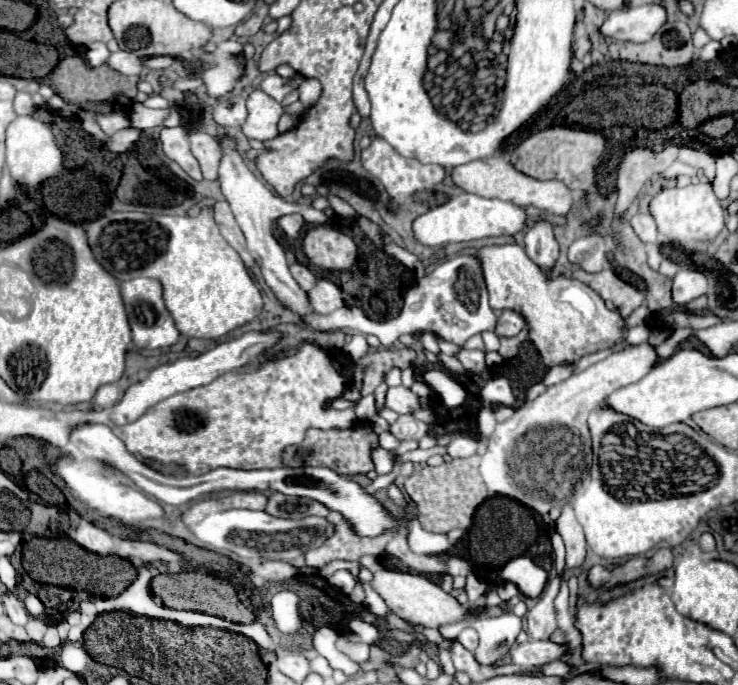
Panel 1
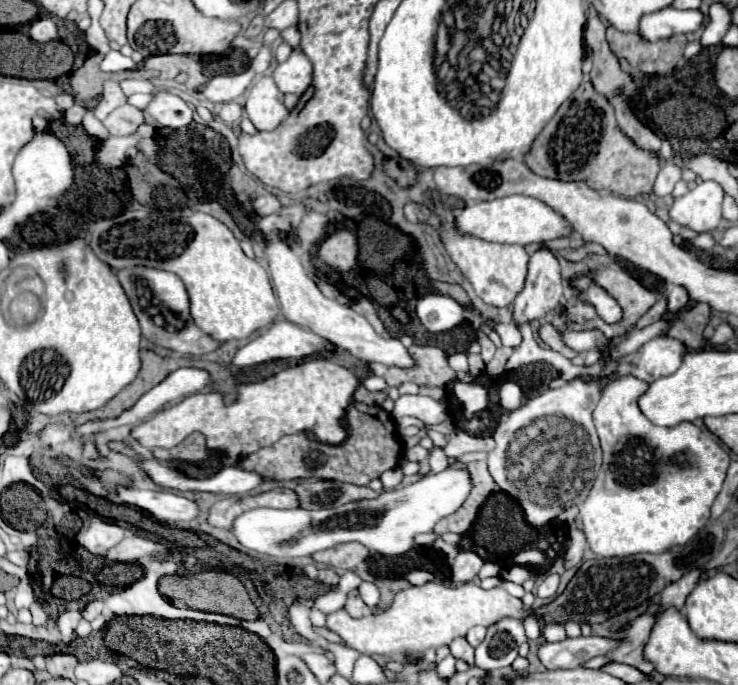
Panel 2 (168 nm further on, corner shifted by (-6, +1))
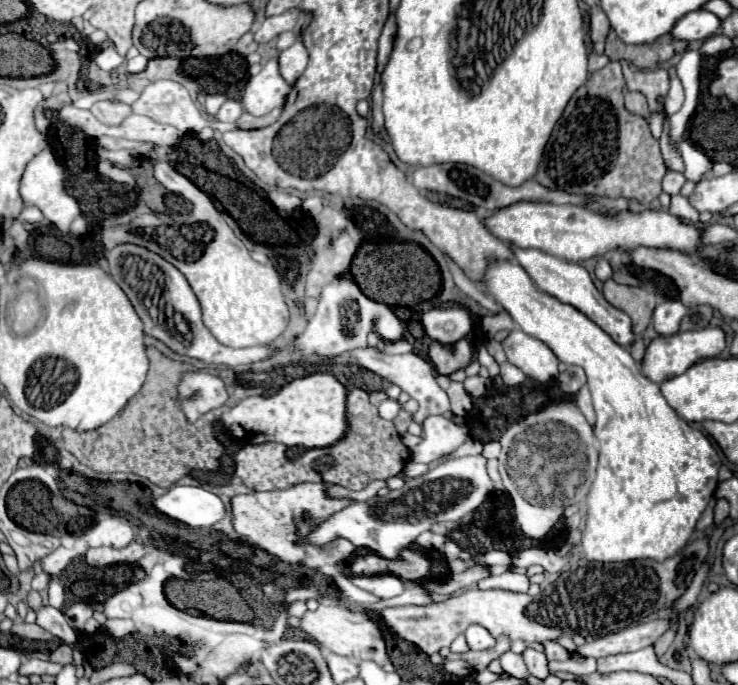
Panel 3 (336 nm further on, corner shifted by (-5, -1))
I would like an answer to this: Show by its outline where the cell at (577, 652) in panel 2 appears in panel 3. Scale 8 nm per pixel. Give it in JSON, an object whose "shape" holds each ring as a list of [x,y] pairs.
{"shape":[[[657,618],[645,624],[637,624],[625,630],[619,630],[615,634],[607,634],[603,638],[597,638],[593,642],[587,642],[585,646],[579,648],[581,656],[609,656],[609,654],[619,654],[619,652],[635,652],[645,646],[653,646],[669,628],[673,620],[669,618]]]}

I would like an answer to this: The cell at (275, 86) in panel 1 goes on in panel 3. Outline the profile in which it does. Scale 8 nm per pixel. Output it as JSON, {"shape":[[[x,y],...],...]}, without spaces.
{"shape":[[[295,40],[293,46],[289,46],[279,54],[279,70],[289,84],[297,82],[297,78],[305,72],[305,66],[307,66],[307,50],[303,46],[303,40]]]}

